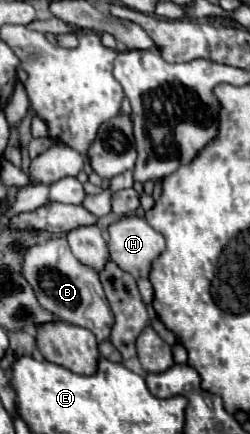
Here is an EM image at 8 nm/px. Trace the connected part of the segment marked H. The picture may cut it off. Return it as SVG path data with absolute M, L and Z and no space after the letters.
M122 217L108 227L110 255L120 269L136 279L148 277L152 261L164 251L164 237L142 217Z

